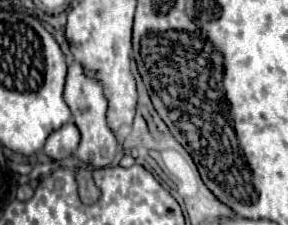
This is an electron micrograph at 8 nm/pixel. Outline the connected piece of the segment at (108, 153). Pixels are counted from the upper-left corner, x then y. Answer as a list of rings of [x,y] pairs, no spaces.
[[[72,64],[70,70],[68,70],[68,78],[66,78],[64,100],[70,106],[72,116],[74,116],[74,124],[78,126],[80,136],[82,136],[74,156],[82,164],[86,164],[90,168],[106,168],[106,166],[110,166],[114,156],[116,156],[116,138],[106,126],[106,106],[108,104],[106,104],[106,98],[104,98],[102,90],[100,90],[100,84],[92,82],[92,78],[88,78],[82,72],[82,66]]]

